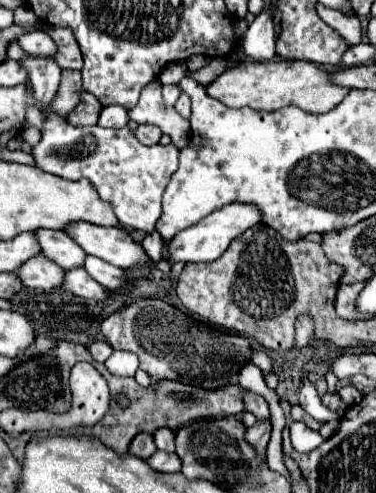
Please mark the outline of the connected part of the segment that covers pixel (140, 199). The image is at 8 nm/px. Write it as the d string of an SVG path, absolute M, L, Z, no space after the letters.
M46 114L42 140L32 148L36 166L48 174L82 180L88 178L98 196L114 208L122 226L152 232L162 214L162 192L178 168L178 150L170 146L144 146L128 128L76 128L56 114Z

